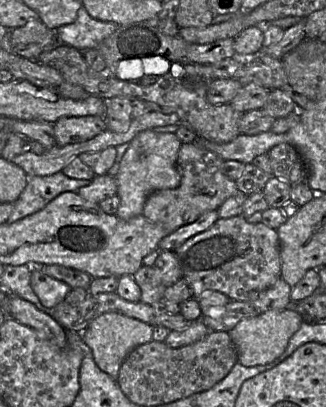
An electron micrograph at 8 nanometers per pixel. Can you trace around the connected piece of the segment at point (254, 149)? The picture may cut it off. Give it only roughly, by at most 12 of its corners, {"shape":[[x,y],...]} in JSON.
{"shape":[[286,132],[239,134],[223,144],[203,138],[194,143],[224,161],[249,164],[274,146],[290,143]]}

